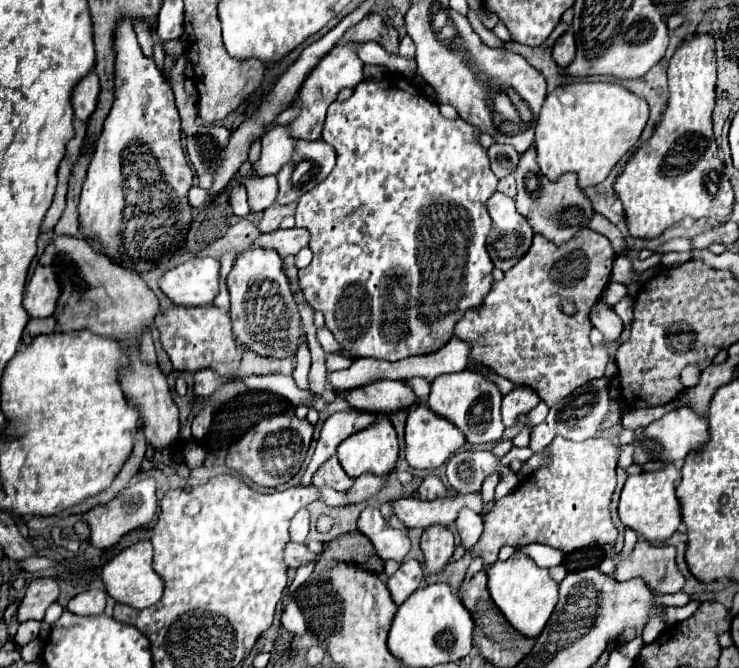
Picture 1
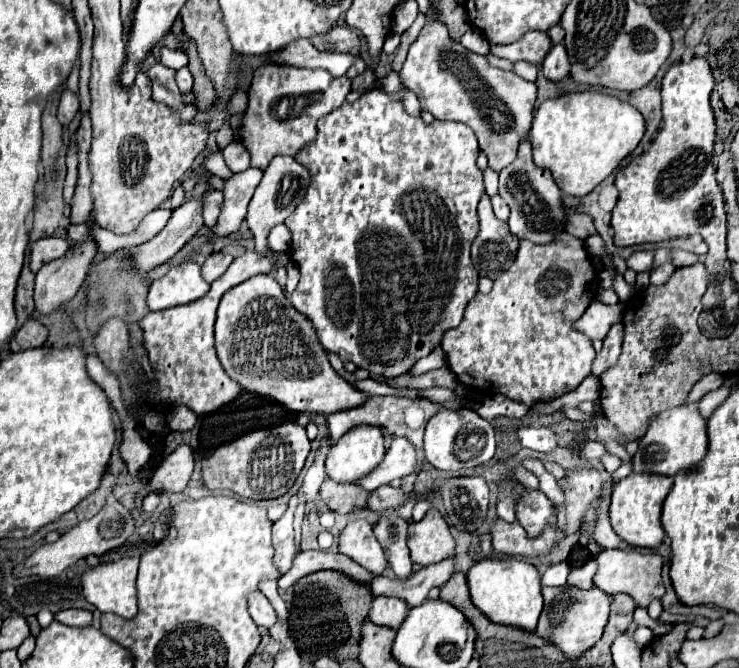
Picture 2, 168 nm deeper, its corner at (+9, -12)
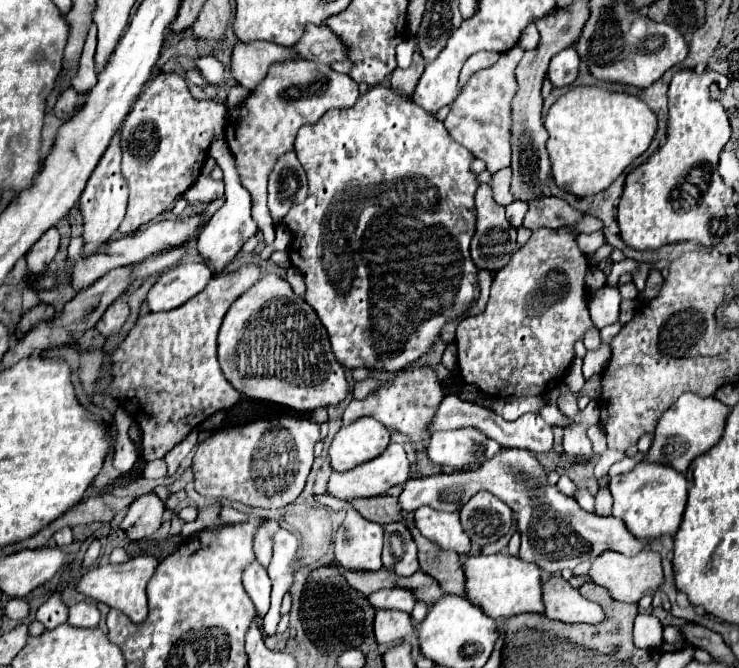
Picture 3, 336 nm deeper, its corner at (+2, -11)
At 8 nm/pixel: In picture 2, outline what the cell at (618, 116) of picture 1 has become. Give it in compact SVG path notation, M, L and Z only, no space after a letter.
M575 92L563 94L553 100L545 100L533 118L533 128L529 132L529 142L533 146L533 160L539 168L549 170L559 184L559 188L569 196L587 196L597 184L601 184L619 164L631 154L645 134L645 120L637 108L631 104L603 92Z

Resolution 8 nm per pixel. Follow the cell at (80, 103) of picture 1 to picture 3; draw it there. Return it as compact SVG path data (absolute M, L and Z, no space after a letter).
M68 87L68 89L58 97L58 101L56 101L56 105L54 105L54 115L56 115L58 119L68 119L68 117L74 115L76 107L78 107L78 93L76 93L72 87Z

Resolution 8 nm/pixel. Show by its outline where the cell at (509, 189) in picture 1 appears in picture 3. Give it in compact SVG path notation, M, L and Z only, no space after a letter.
M516 201L516 203L506 207L506 215L508 215L508 221L512 223L512 227L518 229L522 225L522 219L524 219L526 211L528 211L528 205L524 201Z

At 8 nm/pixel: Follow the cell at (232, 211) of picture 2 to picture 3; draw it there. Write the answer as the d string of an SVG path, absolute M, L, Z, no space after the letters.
M212 139L212 147L210 147L210 157L218 163L218 167L224 171L224 183L226 183L226 203L222 205L222 209L218 209L212 219L206 223L206 227L200 231L198 235L198 243L196 243L196 249L198 249L198 255L202 257L202 261L208 265L208 269L218 275L222 273L232 261L234 257L238 255L238 251L242 249L244 241L250 239L252 235L258 233L258 225L256 221L252 219L252 213L250 213L250 195L248 191L242 187L240 183L240 177L238 177L238 171L234 167L234 157L232 153L220 145L220 139Z

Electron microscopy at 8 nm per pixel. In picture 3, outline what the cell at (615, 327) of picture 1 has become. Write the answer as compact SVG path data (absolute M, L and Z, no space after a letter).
M604 285L600 289L596 289L592 295L590 295L590 301L588 301L588 309L590 309L590 317L592 317L592 323L596 327L606 327L606 325L612 325L618 321L618 309L620 305L620 293L618 293L618 287L610 287L610 285Z

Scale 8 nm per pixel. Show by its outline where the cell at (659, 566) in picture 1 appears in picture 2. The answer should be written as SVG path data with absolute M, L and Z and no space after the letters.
M603 550L597 556L597 564L599 570L593 578L595 586L601 588L603 592L615 596L615 594L629 594L637 606L647 608L651 600L655 598L663 598L665 594L665 586L661 580L661 566L663 566L663 558L659 554L641 554L635 550Z

